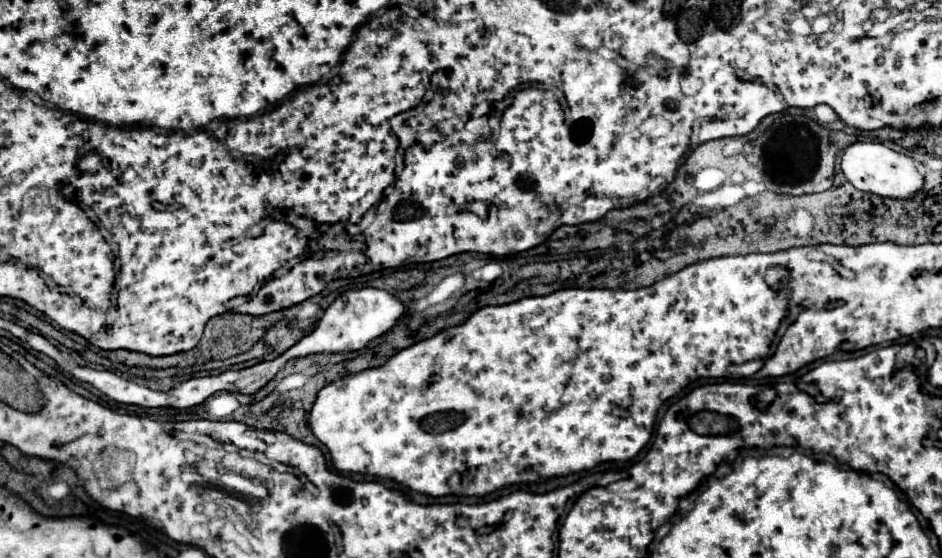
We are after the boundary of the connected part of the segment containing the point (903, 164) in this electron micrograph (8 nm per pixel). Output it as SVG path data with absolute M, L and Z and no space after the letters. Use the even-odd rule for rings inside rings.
M858 141L850 145L844 151L840 169L844 177L860 191L876 193L876 195L886 195L886 197L898 197L898 199L910 199L916 195L924 185L922 175L914 169L914 163L910 157L896 153L888 149L882 143L874 141Z

